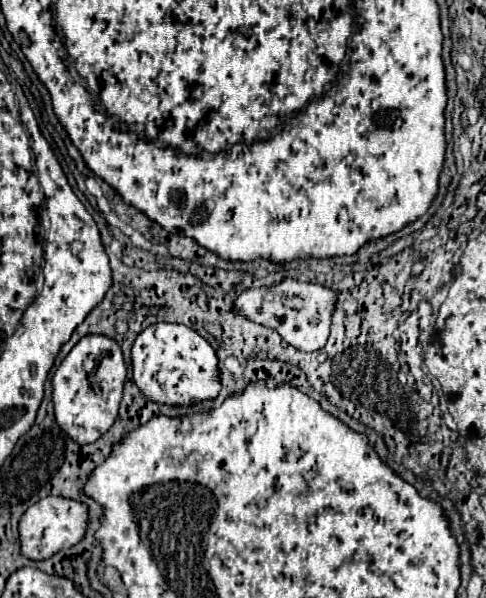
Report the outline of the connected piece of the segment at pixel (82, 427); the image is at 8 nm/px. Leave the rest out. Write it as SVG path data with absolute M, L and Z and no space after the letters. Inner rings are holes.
M103 334L83 336L67 354L67 358L61 362L51 380L55 420L61 426L61 430L65 430L65 434L69 434L69 438L73 438L73 442L81 446L97 442L118 417L117 410L123 398L123 382L125 382L125 362L119 344ZM103 354L107 356L99 362L97 368L97 384L103 394L95 394L93 388L89 386L89 372L95 368L95 362Z

